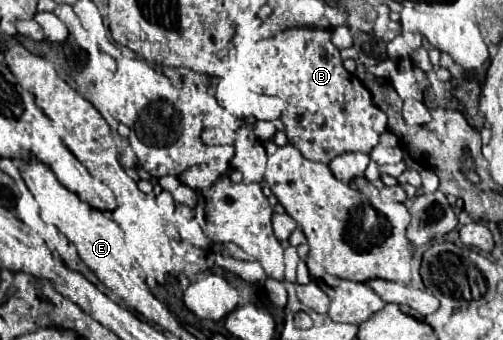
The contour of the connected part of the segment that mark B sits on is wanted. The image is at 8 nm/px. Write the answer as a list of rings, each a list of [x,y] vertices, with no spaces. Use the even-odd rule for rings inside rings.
[[[292,27],[248,49],[244,43],[236,43],[236,47],[240,67],[250,85],[262,95],[276,95],[288,103],[282,115],[288,143],[296,145],[306,159],[330,163],[342,153],[368,153],[378,145],[388,119],[372,103],[368,89],[354,75],[346,73],[340,51],[330,41],[330,31]]]

